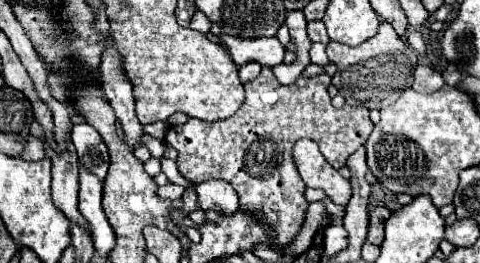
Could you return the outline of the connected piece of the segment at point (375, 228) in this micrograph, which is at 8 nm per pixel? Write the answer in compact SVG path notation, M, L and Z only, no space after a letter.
M373 207L369 213L369 235L367 241L373 245L383 243L383 225L389 219L391 211L387 207Z

